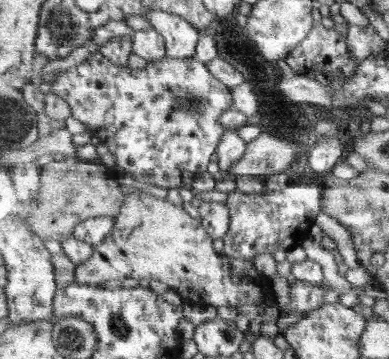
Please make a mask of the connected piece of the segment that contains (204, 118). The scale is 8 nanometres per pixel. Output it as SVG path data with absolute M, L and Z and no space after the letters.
M101 50L91 53L81 64L66 71L56 72L50 83L51 92L65 99L73 118L85 124L88 130L103 142L115 156L117 168L129 172L139 181L164 187L187 182L188 175L207 172L207 166L216 158L216 152L226 134L222 116L234 106L232 89L209 73L207 66L196 56L149 61L143 69L113 64Z

